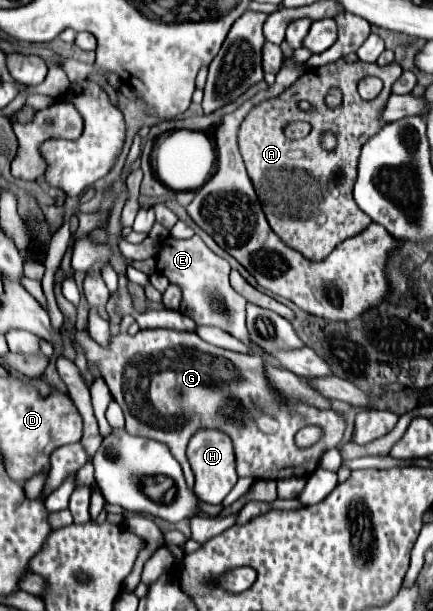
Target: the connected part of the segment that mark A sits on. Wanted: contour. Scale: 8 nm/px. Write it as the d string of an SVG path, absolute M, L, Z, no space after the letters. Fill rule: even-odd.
M355 54L343 56L333 64L311 68L279 98L257 104L239 128L239 150L269 226L287 246L313 262L325 260L337 244L361 234L371 224L371 218L361 212L353 200L357 164L363 144L387 124L381 112L391 94L391 86L401 72L403 70L397 62L381 68L377 64L361 62ZM367 76L383 80L381 94L371 102L361 100L357 92L359 80ZM331 88L339 88L343 94L343 102L337 108L325 104L325 96ZM301 100L311 102L313 110L303 112L299 108ZM291 122L309 122L311 132L307 138L287 138L285 128ZM325 132L331 132L337 138L335 150L321 148L321 136Z

